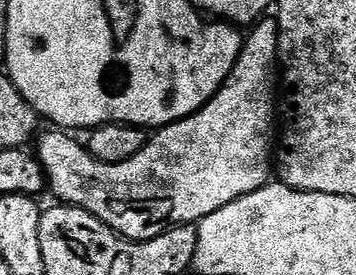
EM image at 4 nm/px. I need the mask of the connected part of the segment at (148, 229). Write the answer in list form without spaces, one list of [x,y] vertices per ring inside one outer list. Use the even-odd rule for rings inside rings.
[[[274,20],[266,21],[259,21],[249,31],[251,34],[245,35],[241,56],[214,97],[192,116],[161,127],[155,133],[158,135],[155,138],[153,135],[145,148],[132,156],[132,160],[120,164],[101,162],[91,156],[83,143],[81,146],[74,139],[77,137],[61,129],[50,128],[47,134],[39,133],[36,138],[36,157],[46,174],[49,193],[54,193],[59,203],[75,206],[96,216],[115,234],[131,242],[147,242],[174,226],[194,226],[203,222],[212,216],[212,212],[220,212],[220,208],[267,185],[272,178],[272,155],[276,150],[274,82],[276,86],[280,63],[278,24]]]

